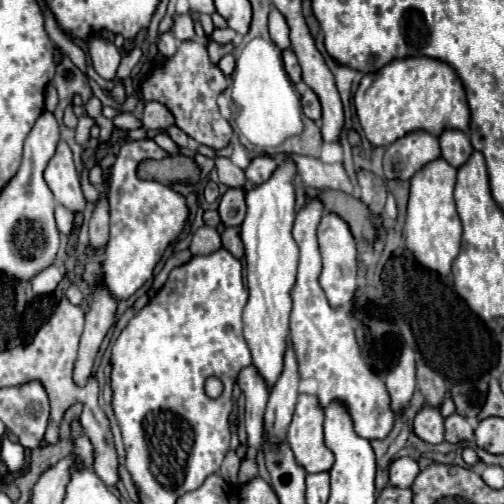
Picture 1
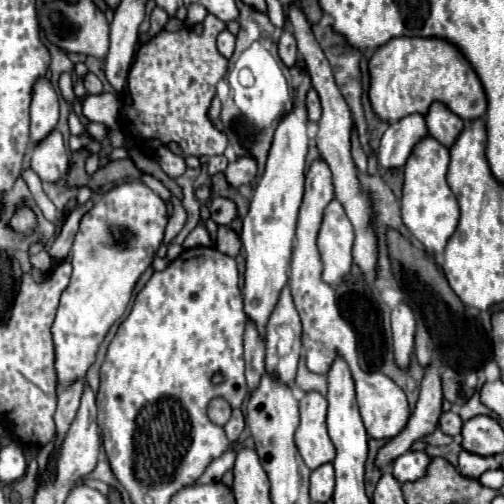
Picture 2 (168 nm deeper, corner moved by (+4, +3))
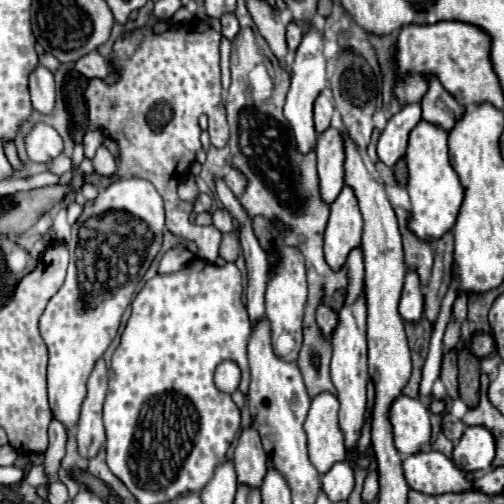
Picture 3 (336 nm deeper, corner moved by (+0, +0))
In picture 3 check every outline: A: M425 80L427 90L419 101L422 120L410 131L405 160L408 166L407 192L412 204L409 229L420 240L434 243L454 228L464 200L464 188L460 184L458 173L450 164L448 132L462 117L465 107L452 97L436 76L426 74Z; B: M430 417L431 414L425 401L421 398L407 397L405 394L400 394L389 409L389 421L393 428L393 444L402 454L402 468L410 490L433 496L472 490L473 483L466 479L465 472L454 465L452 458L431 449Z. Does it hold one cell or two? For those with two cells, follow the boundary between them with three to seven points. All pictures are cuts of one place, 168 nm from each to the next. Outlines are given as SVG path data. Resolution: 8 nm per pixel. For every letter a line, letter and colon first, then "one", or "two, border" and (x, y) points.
A: two, border (422, 119), (439, 124), (447, 132)
B: two, border (430, 447), (416, 452), (403, 457)

